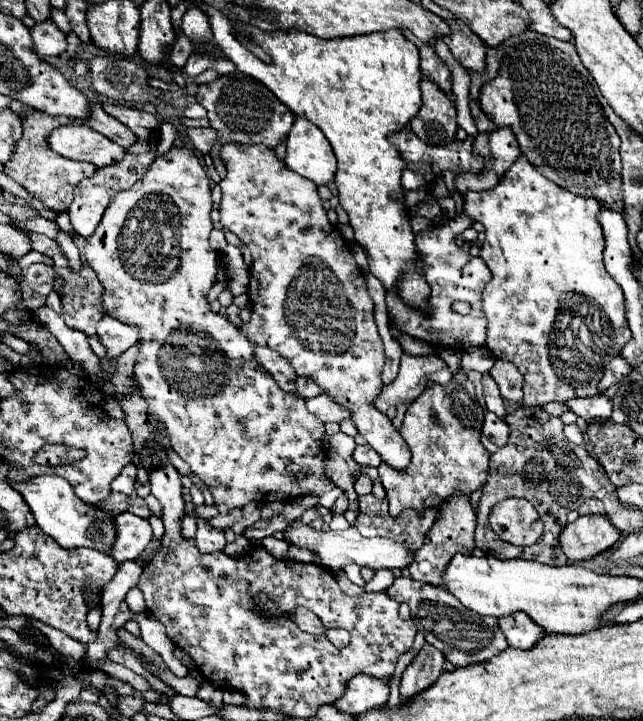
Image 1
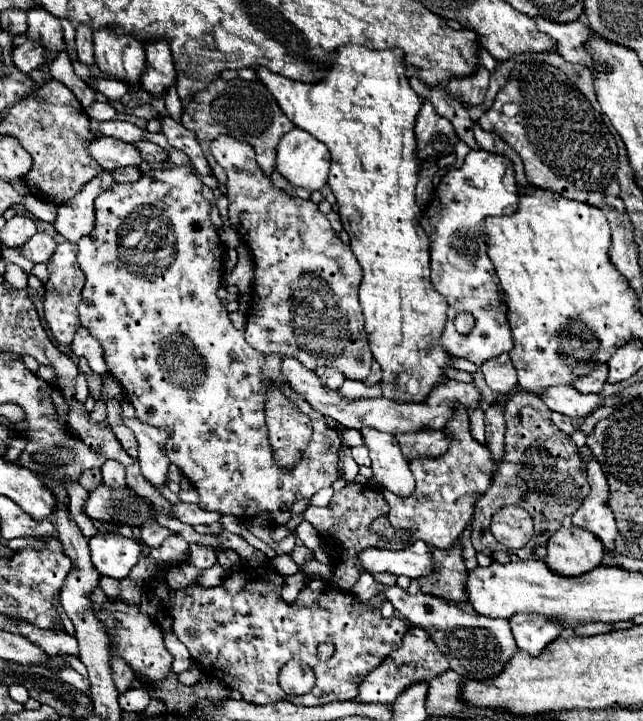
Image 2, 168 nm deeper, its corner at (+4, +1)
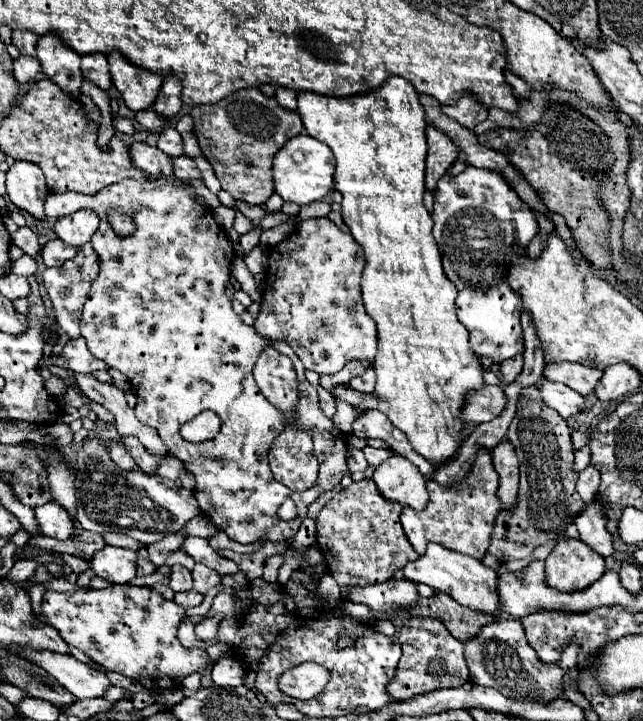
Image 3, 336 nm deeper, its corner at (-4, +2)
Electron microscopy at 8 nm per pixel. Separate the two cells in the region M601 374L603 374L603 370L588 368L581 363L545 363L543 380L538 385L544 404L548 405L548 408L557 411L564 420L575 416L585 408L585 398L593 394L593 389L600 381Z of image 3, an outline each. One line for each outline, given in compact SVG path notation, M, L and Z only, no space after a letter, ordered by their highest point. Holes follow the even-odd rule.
M545 363L543 380L562 383L587 398L593 394L603 370L588 368L581 363Z
M541 380L538 386L544 404L557 411L564 420L585 408L585 398L562 383Z

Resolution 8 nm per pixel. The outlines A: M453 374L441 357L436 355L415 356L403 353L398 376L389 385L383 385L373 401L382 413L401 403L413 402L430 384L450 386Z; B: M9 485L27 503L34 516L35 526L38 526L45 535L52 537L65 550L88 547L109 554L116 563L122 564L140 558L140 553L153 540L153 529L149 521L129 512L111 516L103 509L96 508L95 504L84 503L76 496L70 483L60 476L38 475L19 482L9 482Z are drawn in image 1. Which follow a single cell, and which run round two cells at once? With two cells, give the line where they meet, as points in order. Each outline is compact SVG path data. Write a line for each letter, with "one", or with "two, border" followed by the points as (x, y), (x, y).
A: one
B: two, border (114, 516), (115, 539), (108, 550), (109, 553)

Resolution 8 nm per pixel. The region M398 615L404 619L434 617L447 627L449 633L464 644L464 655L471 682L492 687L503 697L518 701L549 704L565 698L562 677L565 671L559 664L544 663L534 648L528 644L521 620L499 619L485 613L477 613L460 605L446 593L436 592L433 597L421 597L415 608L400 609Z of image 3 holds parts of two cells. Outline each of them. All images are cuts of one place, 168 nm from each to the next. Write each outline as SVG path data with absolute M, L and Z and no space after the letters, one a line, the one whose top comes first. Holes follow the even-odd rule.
M436 592L433 597L421 597L415 608L400 609L398 615L404 619L414 617L434 617L447 627L457 641L466 644L480 633L485 625L494 620L485 613L477 613L460 605L446 593Z
M499 619L482 628L477 637L464 644L464 655L468 666L471 682L492 687L502 693L503 697L518 701L529 701L549 704L565 698L563 692L562 677L565 671L559 664L544 663L540 656L534 652L534 648L528 644L521 620Z

